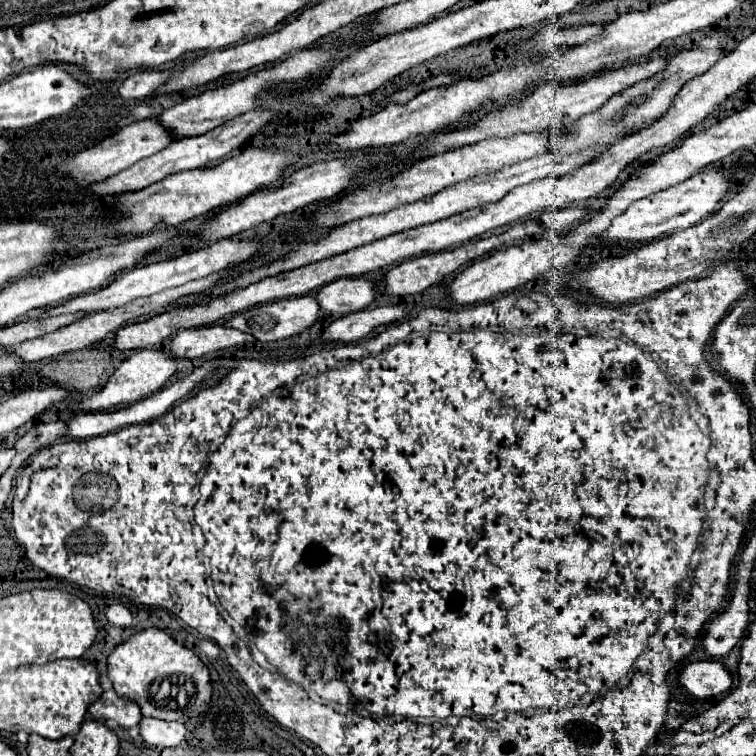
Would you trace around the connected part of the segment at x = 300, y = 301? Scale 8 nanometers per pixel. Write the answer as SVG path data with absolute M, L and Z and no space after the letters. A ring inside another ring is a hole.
M302 295L302 297L288 297L288 299L278 299L272 303L256 305L254 309L248 309L244 313L234 315L226 325L240 329L244 333L254 335L258 341L280 341L292 335L302 333L304 329L312 327L320 319L320 303L314 299L314 295Z

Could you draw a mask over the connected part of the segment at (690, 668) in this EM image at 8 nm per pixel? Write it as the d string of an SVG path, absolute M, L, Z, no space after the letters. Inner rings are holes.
M718 661L688 663L680 675L680 685L698 699L712 699L724 695L732 687L732 675Z

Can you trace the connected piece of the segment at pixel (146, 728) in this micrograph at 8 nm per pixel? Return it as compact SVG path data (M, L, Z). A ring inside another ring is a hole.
M142 719L140 721L140 735L148 745L154 747L174 747L178 745L184 735L186 727L178 721L160 721L160 719Z

